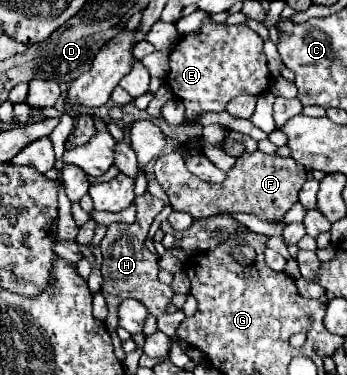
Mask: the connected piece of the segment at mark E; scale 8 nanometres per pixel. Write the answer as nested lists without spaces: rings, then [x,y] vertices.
[[[206,17],[200,33],[182,37],[170,55],[168,85],[184,101],[186,121],[190,123],[196,121],[198,113],[224,111],[226,103],[238,95],[264,93],[268,83],[270,71],[266,67],[262,37],[254,33],[246,23],[224,25],[212,23]]]

